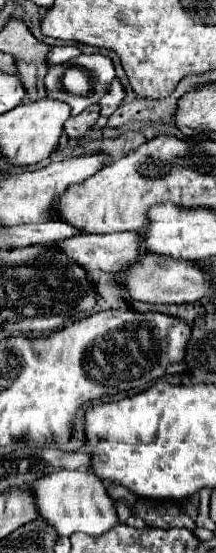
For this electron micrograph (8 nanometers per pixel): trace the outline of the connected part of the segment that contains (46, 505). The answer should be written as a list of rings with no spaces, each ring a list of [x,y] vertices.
[[[57,470],[37,478],[29,486],[37,500],[39,518],[49,524],[57,536],[71,536],[75,532],[97,536],[119,524],[115,504],[109,498],[103,480],[93,476],[89,470]]]

